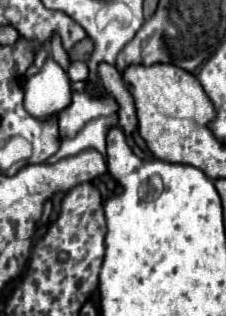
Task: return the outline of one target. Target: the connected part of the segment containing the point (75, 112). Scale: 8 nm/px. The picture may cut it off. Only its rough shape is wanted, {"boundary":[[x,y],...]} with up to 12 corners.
{"boundary":[[102,86],[74,92],[58,116],[60,136],[74,136],[86,122],[110,116],[118,104]]}

